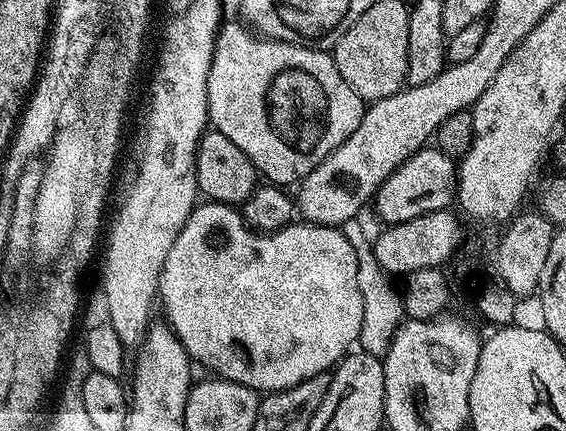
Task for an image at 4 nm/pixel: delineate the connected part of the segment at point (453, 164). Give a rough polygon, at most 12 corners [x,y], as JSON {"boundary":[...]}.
{"boundary":[[437,146],[407,157],[378,186],[386,225],[447,210],[459,164]]}

